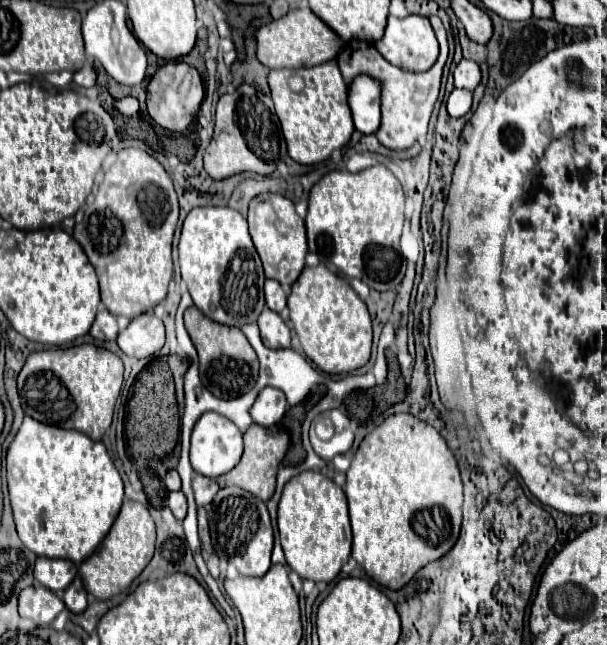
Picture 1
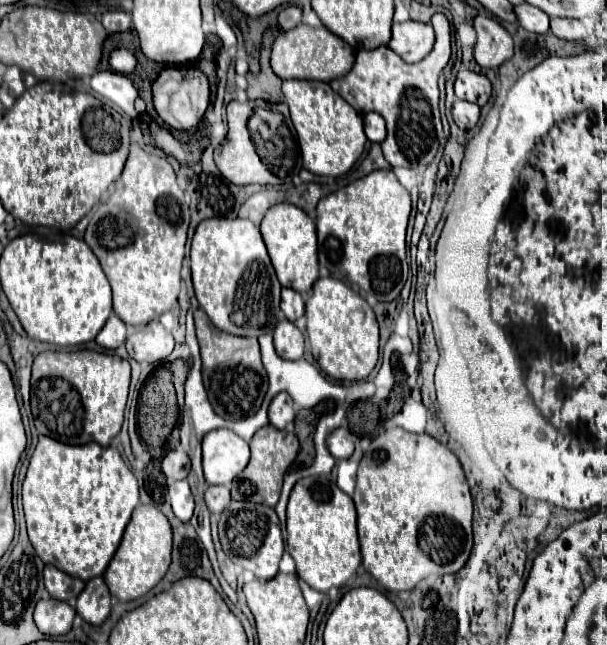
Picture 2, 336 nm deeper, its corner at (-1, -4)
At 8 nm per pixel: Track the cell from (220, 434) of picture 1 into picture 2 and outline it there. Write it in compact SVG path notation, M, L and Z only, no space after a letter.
M215 429L203 437L203 473L207 485L231 485L249 463L249 443L229 429Z

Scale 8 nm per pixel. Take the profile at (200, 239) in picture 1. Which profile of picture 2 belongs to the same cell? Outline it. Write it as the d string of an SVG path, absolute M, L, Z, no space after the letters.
M205 219L199 223L191 241L191 273L199 305L221 331L259 337L267 331L273 333L275 323L283 319L279 309L281 285L261 233L249 219Z

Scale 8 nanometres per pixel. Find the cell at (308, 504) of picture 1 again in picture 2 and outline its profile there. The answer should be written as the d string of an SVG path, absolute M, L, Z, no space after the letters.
M305 477L295 483L287 503L287 549L297 565L297 575L313 589L327 593L331 587L341 587L359 567L361 553L357 541L357 517L353 499L345 495L329 477Z

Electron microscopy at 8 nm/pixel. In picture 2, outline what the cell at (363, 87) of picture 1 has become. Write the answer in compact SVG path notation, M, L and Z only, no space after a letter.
M367 113L363 117L365 123L365 135L373 143L381 143L385 139L385 121L377 113Z

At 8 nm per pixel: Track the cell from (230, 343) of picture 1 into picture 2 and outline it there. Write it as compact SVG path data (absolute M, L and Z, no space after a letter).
M195 309L195 329L197 341L201 345L203 359L203 383L209 395L209 401L217 415L223 419L245 419L259 411L261 401L267 393L267 375L261 365L259 343L255 337L237 337L231 333L219 331L203 309Z

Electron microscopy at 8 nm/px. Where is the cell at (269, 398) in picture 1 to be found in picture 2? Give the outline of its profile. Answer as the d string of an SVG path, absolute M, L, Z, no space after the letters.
M287 393L275 395L271 405L269 405L269 423L277 429L285 429L295 419L295 413L293 413L291 405L293 405L293 401Z

